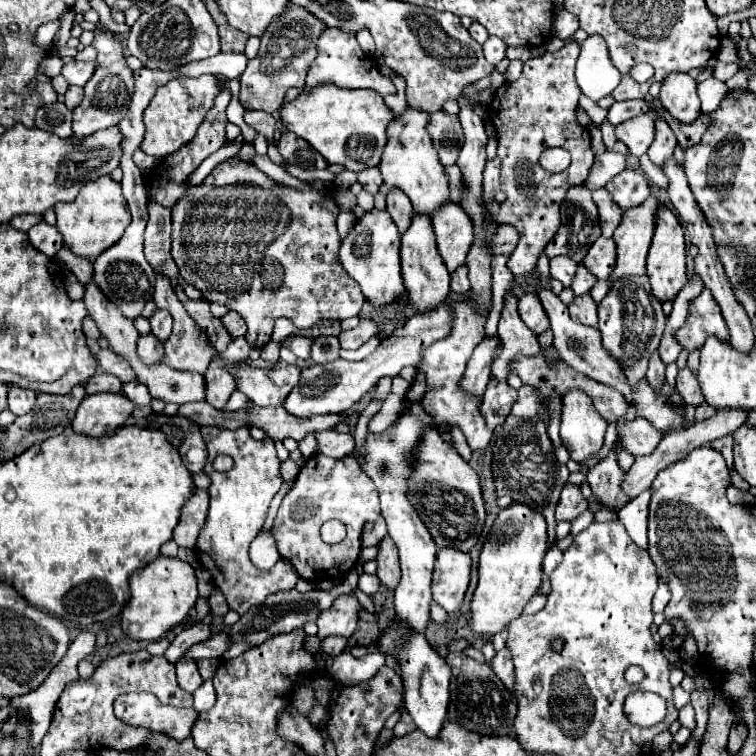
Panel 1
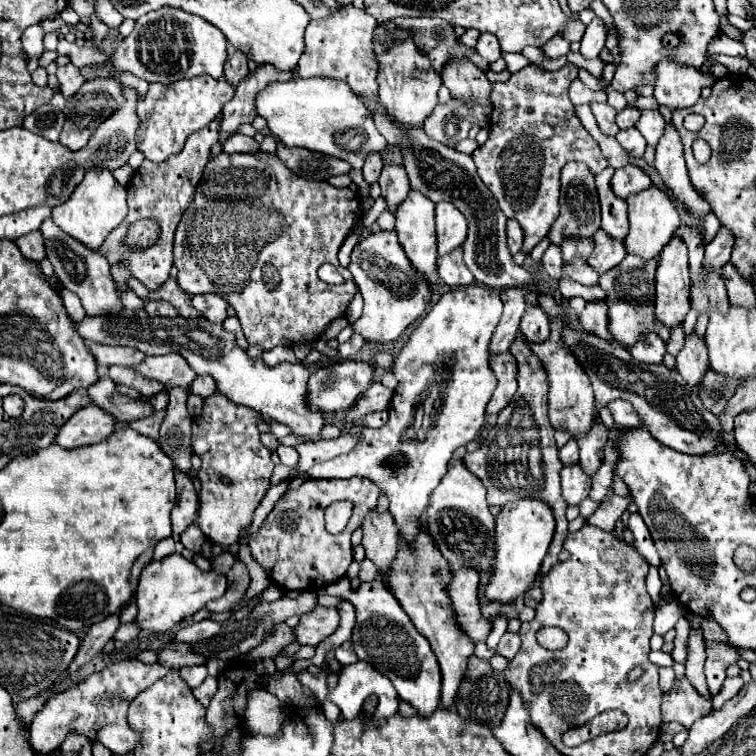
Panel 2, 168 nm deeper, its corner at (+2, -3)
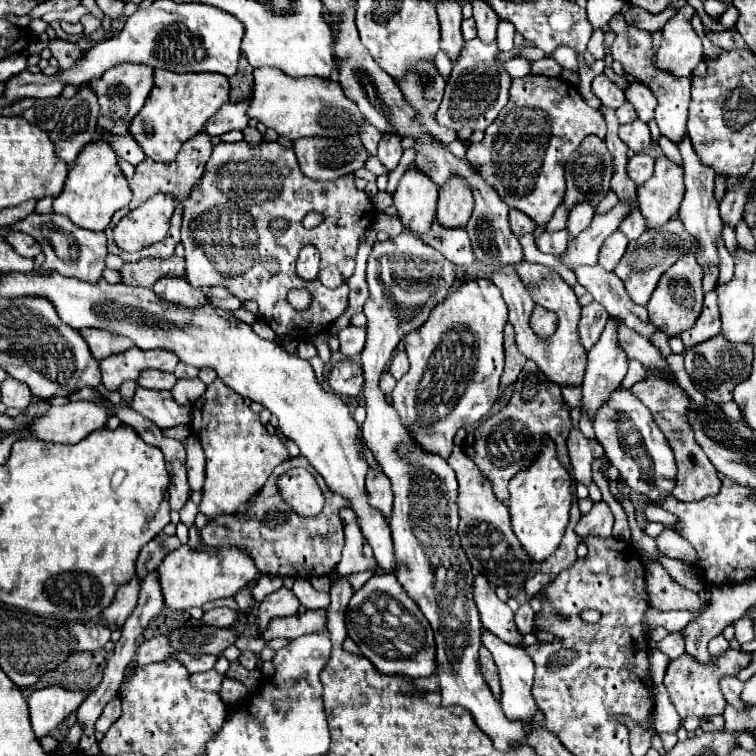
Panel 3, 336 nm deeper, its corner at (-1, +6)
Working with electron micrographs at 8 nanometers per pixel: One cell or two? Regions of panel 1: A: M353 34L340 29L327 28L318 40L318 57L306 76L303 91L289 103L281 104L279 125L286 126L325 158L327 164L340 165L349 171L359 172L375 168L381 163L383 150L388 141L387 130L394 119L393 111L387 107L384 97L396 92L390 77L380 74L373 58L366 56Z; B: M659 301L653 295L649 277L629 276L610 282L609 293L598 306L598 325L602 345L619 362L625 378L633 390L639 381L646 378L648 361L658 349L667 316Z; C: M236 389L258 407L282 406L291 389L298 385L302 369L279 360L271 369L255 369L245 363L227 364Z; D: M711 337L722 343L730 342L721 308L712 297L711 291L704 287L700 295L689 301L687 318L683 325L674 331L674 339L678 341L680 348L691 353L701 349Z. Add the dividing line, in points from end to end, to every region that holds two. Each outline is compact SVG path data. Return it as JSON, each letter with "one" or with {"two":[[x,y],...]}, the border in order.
{"A":{"two":[[303,91],[312,89],[317,85],[329,83],[340,88],[370,88],[383,97]]},"B":"one","C":"one","D":"one"}

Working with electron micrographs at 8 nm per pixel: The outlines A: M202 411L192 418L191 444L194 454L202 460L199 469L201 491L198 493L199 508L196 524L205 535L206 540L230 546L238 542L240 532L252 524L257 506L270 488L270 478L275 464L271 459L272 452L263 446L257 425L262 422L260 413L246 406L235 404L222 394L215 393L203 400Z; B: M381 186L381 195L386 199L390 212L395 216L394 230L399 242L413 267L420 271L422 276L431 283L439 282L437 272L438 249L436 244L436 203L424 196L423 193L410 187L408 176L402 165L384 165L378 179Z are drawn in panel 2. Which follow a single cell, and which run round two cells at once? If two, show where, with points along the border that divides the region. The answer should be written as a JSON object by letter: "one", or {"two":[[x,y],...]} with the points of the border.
{"A":"one","B":{"two":[[412,189],[396,206],[394,213]]}}

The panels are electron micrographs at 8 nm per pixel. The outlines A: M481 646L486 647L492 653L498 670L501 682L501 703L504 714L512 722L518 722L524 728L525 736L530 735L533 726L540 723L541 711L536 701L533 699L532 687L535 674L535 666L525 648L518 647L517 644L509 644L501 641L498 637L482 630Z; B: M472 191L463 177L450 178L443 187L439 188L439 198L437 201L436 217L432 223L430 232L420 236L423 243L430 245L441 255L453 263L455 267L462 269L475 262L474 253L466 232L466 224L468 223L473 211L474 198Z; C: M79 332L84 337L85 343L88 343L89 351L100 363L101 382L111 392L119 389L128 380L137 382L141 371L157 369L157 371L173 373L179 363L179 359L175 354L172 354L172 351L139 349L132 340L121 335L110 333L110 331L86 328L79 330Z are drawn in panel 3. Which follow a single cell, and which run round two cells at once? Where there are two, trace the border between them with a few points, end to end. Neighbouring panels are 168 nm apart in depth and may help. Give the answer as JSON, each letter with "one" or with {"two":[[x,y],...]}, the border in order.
{"A":"one","B":{"two":[[435,220],[444,227],[465,228]]},"C":{"two":[[135,346],[121,353],[106,356],[99,362]]}}

